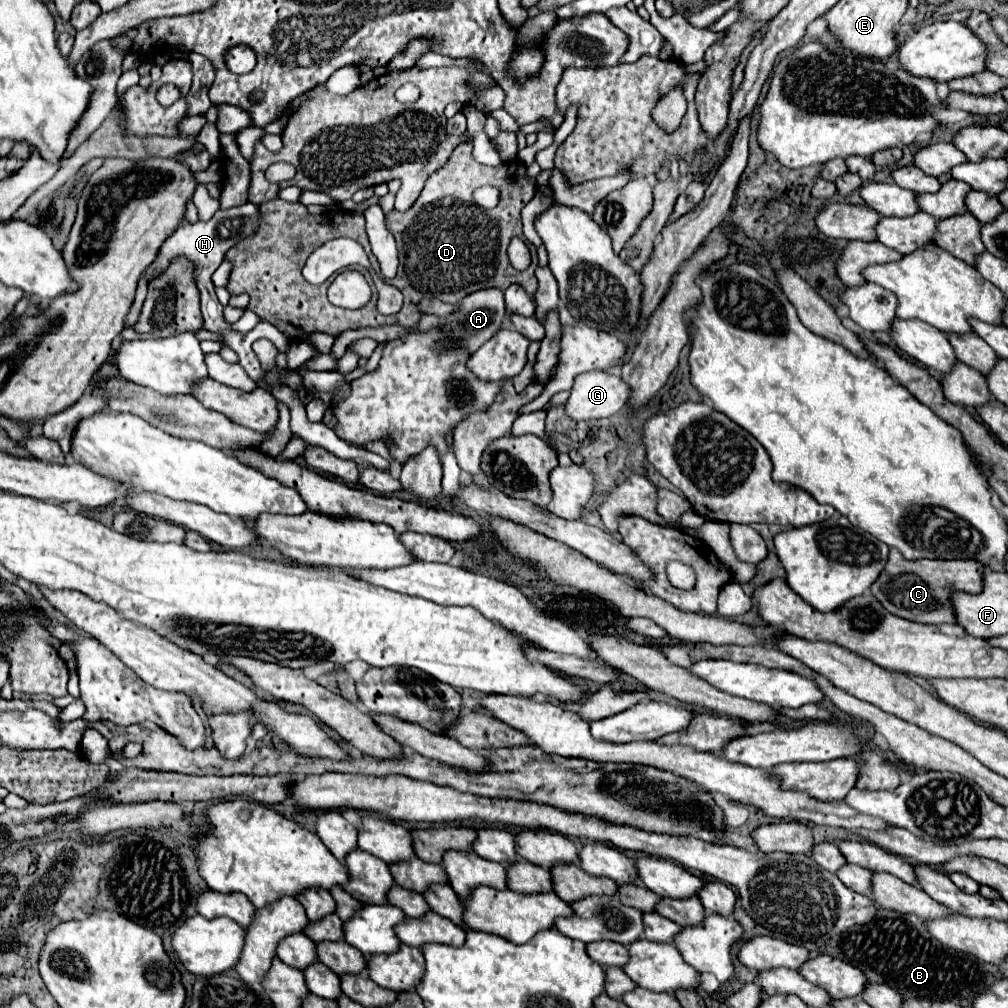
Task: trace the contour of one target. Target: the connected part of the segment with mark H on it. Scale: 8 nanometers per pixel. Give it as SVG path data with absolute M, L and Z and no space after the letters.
M242 204L242 206L236 206L236 208L228 208L228 210L218 210L208 222L196 222L196 224L188 224L184 222L184 226L180 226L162 246L160 246L160 252L158 252L158 258L144 270L144 278L146 282L154 280L154 276L160 276L160 272L164 272L168 268L168 264L178 258L178 256L184 256L188 258L192 264L194 264L194 280L196 280L196 286L200 290L200 310L202 310L202 318L204 318L204 330L208 332L216 332L220 334L224 340L222 344L232 348L234 352L238 352L240 356L240 366L250 370L250 368L260 368L260 362L256 362L256 356L252 352L252 342L258 340L258 338L267 338L272 340L274 345L278 347L281 352L286 351L288 346L288 340L284 338L282 332L278 332L276 328L272 328L272 324L266 324L266 322L258 322L254 329L246 334L236 334L230 324L224 322L224 316L222 316L222 304L218 302L216 294L214 294L214 284L212 284L212 274L214 270L224 262L226 258L226 252L236 246L242 238L250 236L254 226L256 226L256 220L260 220L260 214L258 214L258 208L256 204Z

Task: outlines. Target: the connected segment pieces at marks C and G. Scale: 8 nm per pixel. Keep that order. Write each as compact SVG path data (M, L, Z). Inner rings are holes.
M890 550L884 572L872 584L872 594L882 606L900 618L920 624L954 624L956 612L952 608L952 592L962 590L970 594L982 592L984 566L976 560L906 560L898 550Z
M594 370L576 378L566 402L566 414L574 420L606 418L620 412L628 400L630 388L620 376Z

